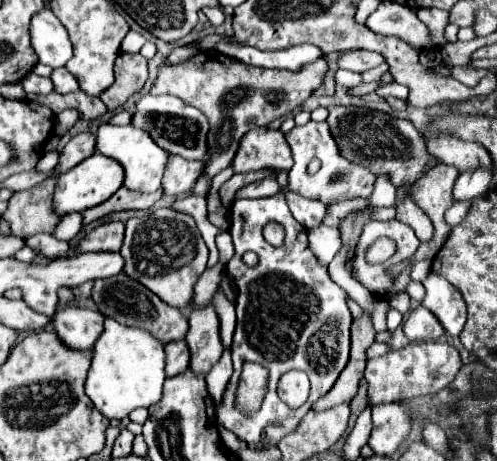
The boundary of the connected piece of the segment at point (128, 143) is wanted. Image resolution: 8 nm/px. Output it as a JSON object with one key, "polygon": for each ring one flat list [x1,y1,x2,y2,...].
{"polygon":[[105,123,97,129,97,151,123,165,123,171,125,171,123,185,127,189,139,191,139,193,155,193,157,189,161,189,161,177,163,177,169,153,163,151,145,131,133,125,117,127,117,125]]}

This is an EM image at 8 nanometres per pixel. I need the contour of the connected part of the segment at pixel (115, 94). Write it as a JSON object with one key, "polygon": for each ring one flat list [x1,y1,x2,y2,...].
{"polygon":[[121,53,115,61,115,83,100,94,108,111,121,107,133,93,141,91,147,81,147,59,129,53]]}

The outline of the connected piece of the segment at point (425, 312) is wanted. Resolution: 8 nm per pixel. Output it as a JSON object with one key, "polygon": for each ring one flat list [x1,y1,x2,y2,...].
{"polygon":[[419,305,417,309,413,309,409,313,407,321,403,323,403,331,411,341,439,339,445,333,445,329,437,321,437,317,433,313,429,313,429,309,425,309,423,305]]}

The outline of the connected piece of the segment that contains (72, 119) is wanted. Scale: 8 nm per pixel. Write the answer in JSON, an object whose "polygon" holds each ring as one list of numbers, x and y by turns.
{"polygon":[[66,109,56,116,54,131,58,136,63,136,79,119,79,113,75,109]]}

